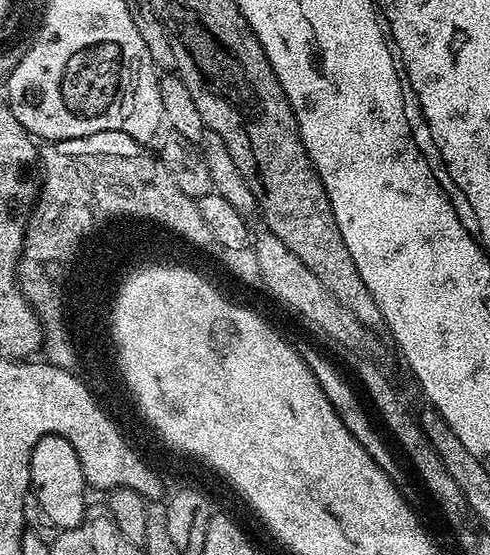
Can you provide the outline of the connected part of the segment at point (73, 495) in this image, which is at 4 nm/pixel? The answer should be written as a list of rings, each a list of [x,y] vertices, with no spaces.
[[[45,435],[38,439],[30,459],[26,462],[26,469],[31,496],[36,497],[38,503],[42,503],[42,511],[46,511],[50,523],[56,526],[57,530],[73,529],[85,521],[87,513],[84,512],[87,511],[88,505],[84,502],[86,486],[82,463],[78,459],[78,451],[74,451],[74,447],[70,447],[66,439],[58,435]]]

